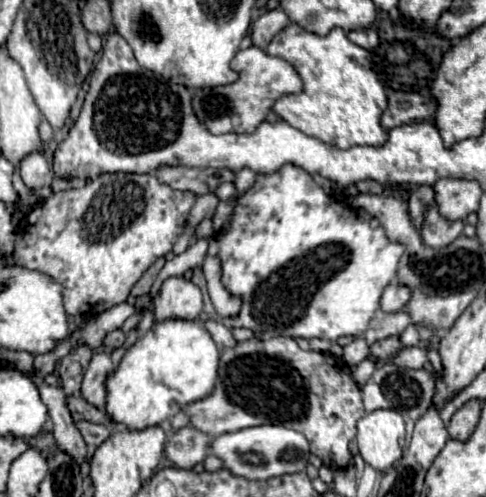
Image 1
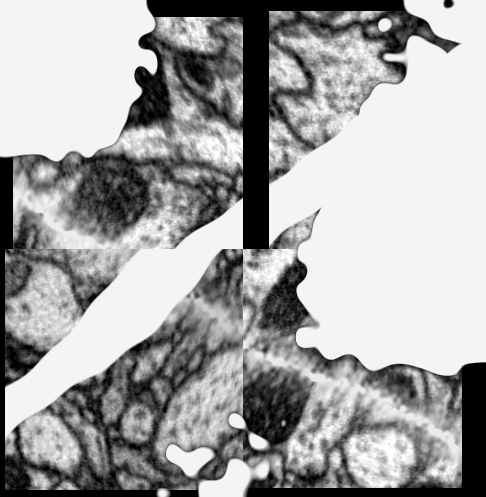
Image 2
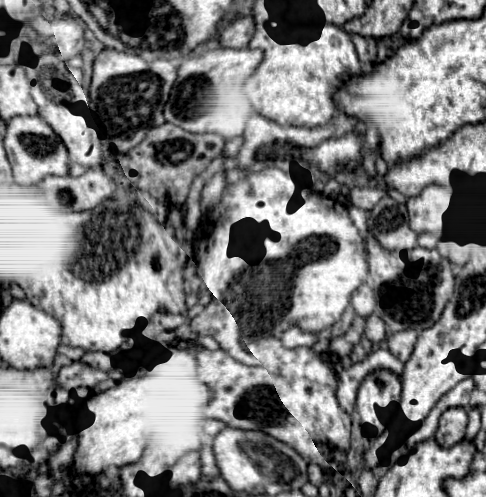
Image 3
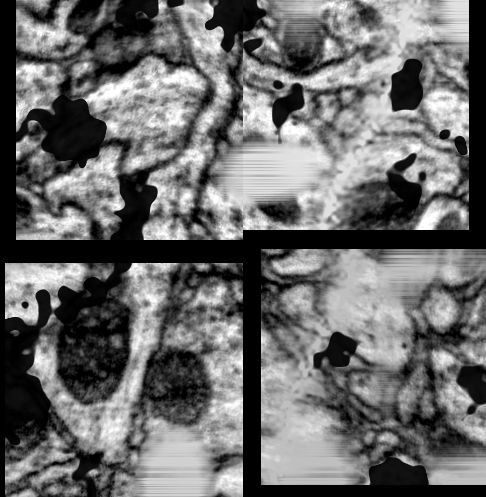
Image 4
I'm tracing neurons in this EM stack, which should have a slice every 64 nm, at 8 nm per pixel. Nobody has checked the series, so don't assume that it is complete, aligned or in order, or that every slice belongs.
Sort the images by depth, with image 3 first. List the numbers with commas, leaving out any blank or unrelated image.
3, 1, 2, 4

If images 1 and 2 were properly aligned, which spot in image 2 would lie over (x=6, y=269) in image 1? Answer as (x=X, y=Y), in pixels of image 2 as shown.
(x=10, y=259)

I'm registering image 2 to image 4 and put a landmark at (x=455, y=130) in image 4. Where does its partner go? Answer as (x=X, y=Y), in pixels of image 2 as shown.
(x=358, y=461)

